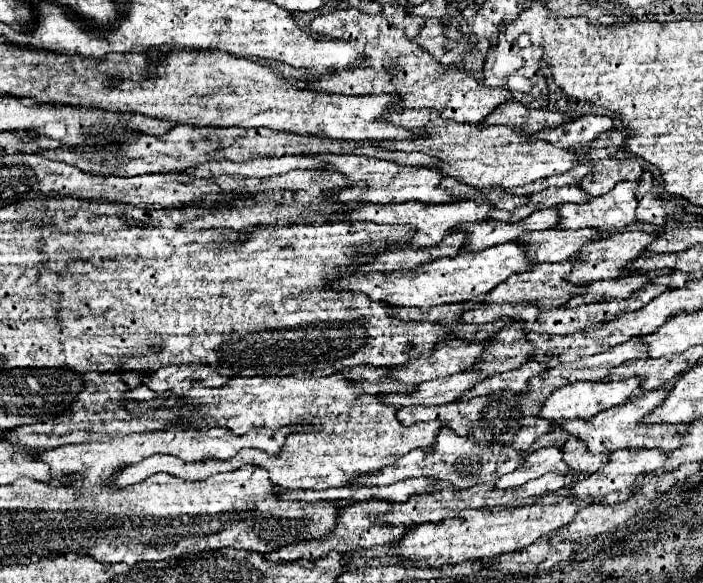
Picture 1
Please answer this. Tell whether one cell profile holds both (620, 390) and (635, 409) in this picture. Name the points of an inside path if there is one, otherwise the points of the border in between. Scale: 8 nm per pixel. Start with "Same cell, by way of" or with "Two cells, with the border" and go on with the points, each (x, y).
Two cells, with the border (553, 423), (578, 418), (584, 420), (591, 419), (597, 413), (615, 408), (617, 405), (623, 405), (623, 403), (630, 401), (633, 397)

